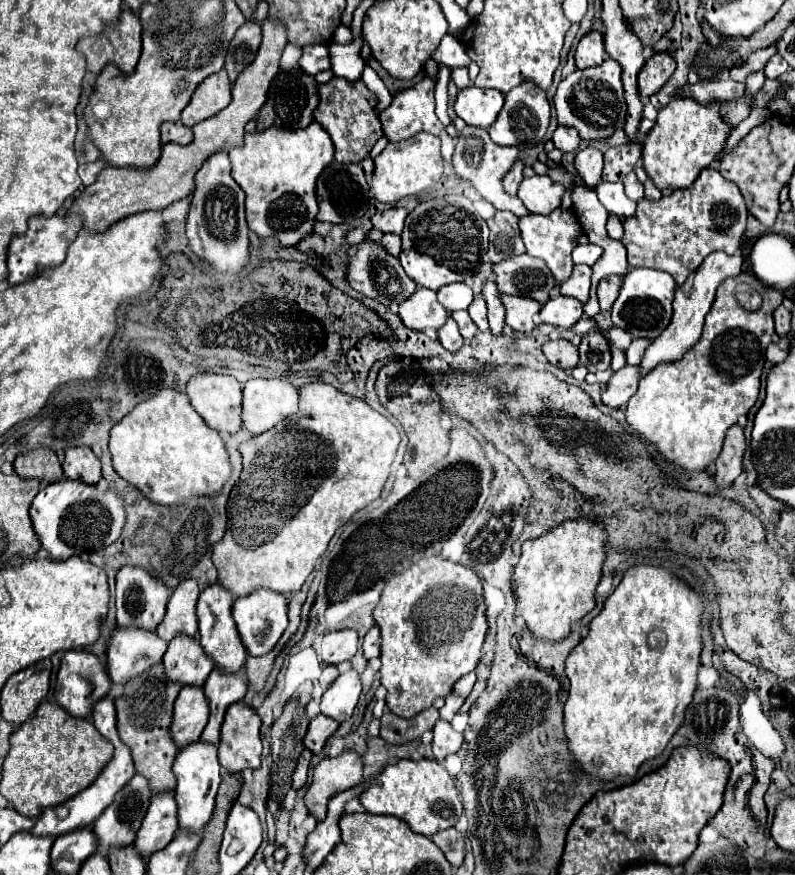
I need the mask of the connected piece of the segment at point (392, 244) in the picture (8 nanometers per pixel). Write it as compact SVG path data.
M388 234L380 240L380 244L384 244L384 250L392 256L398 256L400 254L400 236L398 234Z

